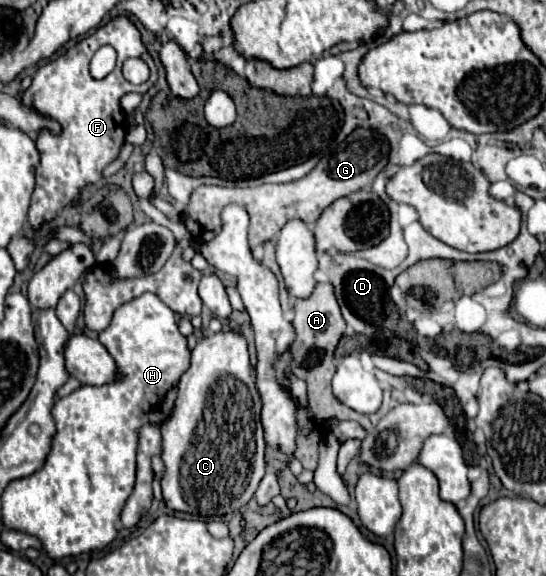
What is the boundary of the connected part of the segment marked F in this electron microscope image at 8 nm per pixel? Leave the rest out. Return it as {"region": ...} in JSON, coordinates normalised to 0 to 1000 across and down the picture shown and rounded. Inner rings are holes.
{"region":[[[227,28],[201,35],[194,45],[179,49],[110,101],[70,118],[59,149],[40,163],[40,181],[66,188],[66,194],[81,205],[106,208],[114,229],[95,233],[84,222],[70,229],[66,257],[73,267],[73,285],[66,292],[66,330],[51,365],[55,396],[73,399],[84,385],[99,382],[125,351],[139,344],[150,323],[183,313],[187,295],[216,271],[231,240],[231,198],[220,188],[220,170],[234,160],[264,163],[286,142],[286,135],[289,122],[260,76],[253,49]],[[187,76],[201,76],[216,90],[216,108],[201,132],[190,139],[172,139],[161,125],[161,111]],[[242,97],[260,101],[275,118],[275,139],[253,149],[238,146],[223,132],[223,111]]]}

